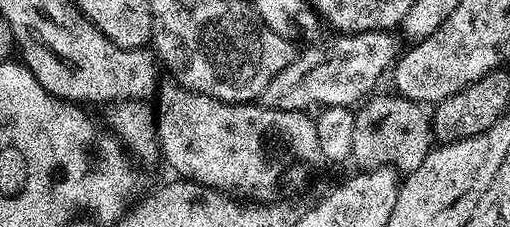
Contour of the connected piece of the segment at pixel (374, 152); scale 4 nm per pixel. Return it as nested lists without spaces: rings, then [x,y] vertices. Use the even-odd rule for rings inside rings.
[[[390,95],[391,97],[372,96],[364,100],[358,106],[355,114],[355,126],[353,127],[353,151],[351,161],[359,164],[358,168],[363,171],[391,169],[406,175],[421,167],[425,155],[433,148],[433,136],[431,122],[428,114],[423,114],[424,106],[418,101],[410,101],[408,97]]]

